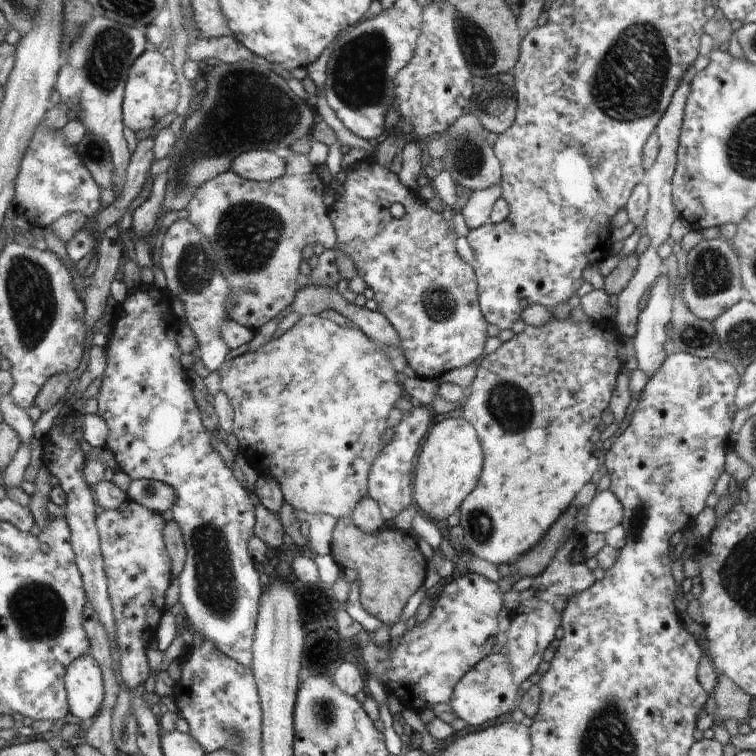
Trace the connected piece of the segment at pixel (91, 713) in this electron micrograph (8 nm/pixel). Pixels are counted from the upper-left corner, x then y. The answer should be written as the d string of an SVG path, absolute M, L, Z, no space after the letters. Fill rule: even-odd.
M81 656L66 674L72 713L81 720L96 718L106 704L106 676L97 657Z

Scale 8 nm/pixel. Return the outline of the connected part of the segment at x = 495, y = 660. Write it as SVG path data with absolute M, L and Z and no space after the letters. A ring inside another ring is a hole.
M500 651L490 654L481 660L472 671L468 671L462 676L460 682L454 687L454 698L449 702L450 708L458 718L462 718L470 726L484 724L486 720L490 722L516 708L514 700L522 698L523 695L521 690L516 694L516 688L519 686L512 682L512 670L506 660L506 653ZM502 696L504 696L504 702L502 702Z

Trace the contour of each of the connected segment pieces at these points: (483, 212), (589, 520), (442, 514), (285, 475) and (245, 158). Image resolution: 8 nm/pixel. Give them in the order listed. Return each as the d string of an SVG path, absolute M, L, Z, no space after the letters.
M494 184L485 189L472 191L468 202L460 210L470 229L476 229L489 222L494 202L502 196L502 186Z
M610 489L598 490L586 506L584 524L591 533L606 534L608 530L620 526L624 520L623 506Z
M444 418L432 426L420 448L414 474L414 500L418 508L434 519L448 518L476 488L485 466L485 452L473 425L463 418Z
M306 315L301 316L290 330L274 336L258 350L247 351L226 360L218 374L220 390L226 395L233 410L232 433L238 440L238 452L246 458L248 464L258 472L258 475L266 474L277 480L285 502L296 510L309 514L327 514L336 520L352 516L359 502L369 497L369 472L372 470L373 464L377 462L378 456L381 455L382 448L386 446L382 443L382 436L386 436L386 430L390 428L390 424L386 422L388 414L390 414L390 410L394 410L396 402L402 396L408 396L406 388L402 386L403 374L394 370L394 366L390 364L390 358L386 356L386 350L355 325L345 325L344 327L332 320L320 318L320 315Z
M254 150L237 156L232 161L231 169L244 180L268 183L285 174L287 163L275 151Z

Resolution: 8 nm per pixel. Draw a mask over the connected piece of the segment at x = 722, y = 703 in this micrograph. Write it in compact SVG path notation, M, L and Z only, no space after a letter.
M720 674L713 695L717 703L718 716L723 722L725 720L740 722L750 716L751 696L740 686L736 686L736 682L732 682L728 676Z

